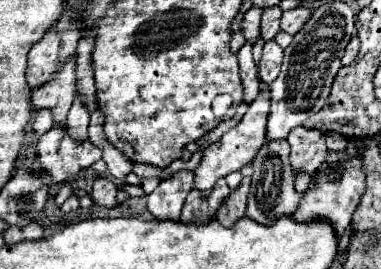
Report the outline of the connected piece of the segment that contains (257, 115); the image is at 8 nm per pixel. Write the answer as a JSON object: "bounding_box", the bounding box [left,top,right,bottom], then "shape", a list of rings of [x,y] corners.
{"bounding_box":[193,91,271,197],"shape":[[[261,91],[257,95],[257,99],[249,105],[247,113],[243,115],[243,119],[239,121],[237,127],[229,129],[219,141],[211,143],[205,151],[203,151],[203,157],[199,161],[199,165],[193,169],[193,175],[195,175],[195,183],[193,183],[193,189],[201,191],[203,197],[209,197],[217,179],[221,177],[227,177],[229,173],[233,171],[241,171],[259,151],[259,147],[263,147],[265,143],[265,127],[267,127],[267,115],[269,115],[269,105],[271,105],[271,99],[269,99],[269,91]]]}

